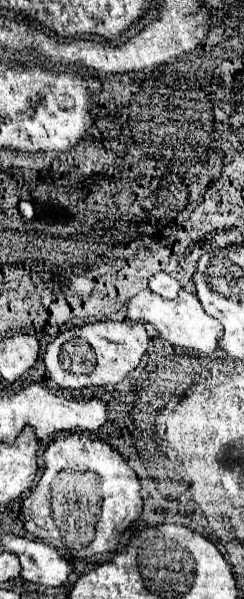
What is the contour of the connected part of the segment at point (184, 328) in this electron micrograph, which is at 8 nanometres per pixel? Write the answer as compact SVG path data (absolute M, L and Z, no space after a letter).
M143 290L139 294L135 294L131 300L129 300L129 306L127 306L127 318L129 320L135 320L135 322L143 322L143 324L151 324L157 328L157 332L165 338L165 340L171 340L173 344L179 344L183 342L189 334L191 334L191 342L193 342L193 350L197 346L199 352L209 352L209 350L215 350L217 348L217 342L221 338L221 324L207 316L205 310L201 308L199 300L195 294L189 294L185 290L179 292L179 296L175 300L165 300L161 298L159 294L153 294L149 290Z

